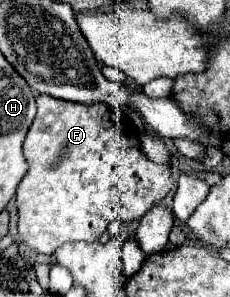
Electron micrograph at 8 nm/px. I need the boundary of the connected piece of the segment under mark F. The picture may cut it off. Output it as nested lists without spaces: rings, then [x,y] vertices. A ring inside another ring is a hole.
[[[40,94],[36,104],[38,112],[24,140],[24,156],[30,164],[30,170],[16,190],[16,206],[20,216],[18,238],[34,250],[42,254],[54,254],[54,250],[66,242],[96,242],[112,220],[140,220],[172,190],[172,166],[148,160],[140,148],[140,140],[134,142],[134,134],[131,134],[130,142],[129,136],[120,130],[125,119],[106,104],[82,106],[74,102],[62,102],[46,94]]]

